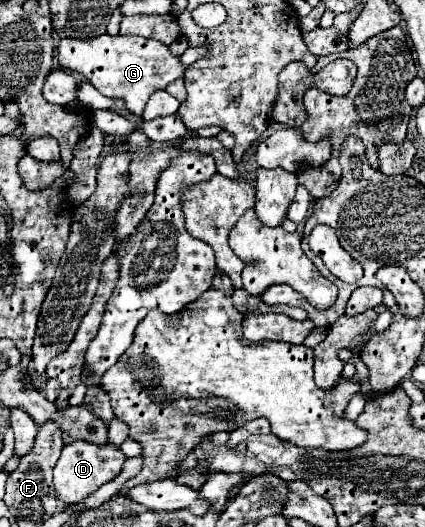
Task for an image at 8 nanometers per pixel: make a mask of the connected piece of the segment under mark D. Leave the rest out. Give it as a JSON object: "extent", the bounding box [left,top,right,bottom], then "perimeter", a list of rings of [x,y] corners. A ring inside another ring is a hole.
{"extent":[53,442,125,504],"perimeter":[[[71,442],[63,448],[55,468],[53,468],[53,486],[55,492],[61,496],[61,500],[65,504],[77,504],[83,498],[87,498],[89,494],[93,494],[99,486],[103,486],[105,482],[113,480],[121,468],[123,468],[125,456],[121,450],[117,450],[113,444],[105,444],[105,446],[95,446],[89,442]]]}

